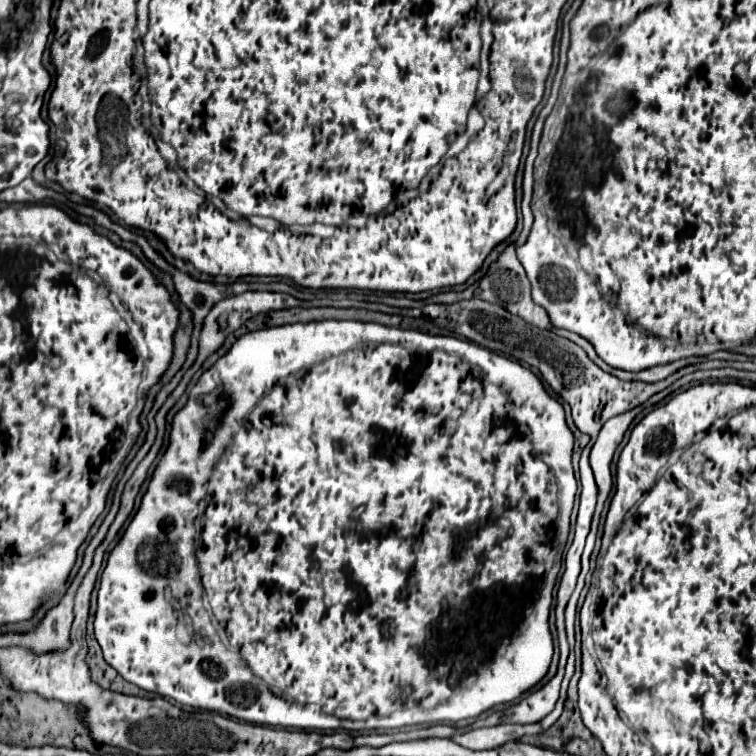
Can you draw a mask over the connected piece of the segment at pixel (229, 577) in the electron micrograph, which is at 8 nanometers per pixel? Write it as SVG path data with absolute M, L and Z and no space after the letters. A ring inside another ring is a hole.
M320 320L320 322L296 322L296 324L286 324L286 326L276 326L276 328L266 328L266 330L254 330L254 332L248 332L248 334L244 334L244 336L240 336L240 338L238 338L238 340L236 340L236 342L234 342L234 344L232 344L232 348L230 348L230 352L228 352L228 354L226 354L226 356L222 356L222 358L220 358L220 360L218 360L218 362L216 362L216 364L214 364L214 366L212 366L212 368L210 368L210 370L208 370L208 372L206 372L206 374L204 374L204 376L202 376L202 378L200 378L200 382L198 382L198 384L196 384L196 388L194 388L194 392L192 392L192 394L190 394L190 398L188 398L188 404L186 404L186 406L184 406L184 408L182 408L182 410L180 410L180 412L178 412L178 414L176 414L176 416L174 416L174 420L172 420L172 432L170 432L170 446L168 446L168 450L166 450L166 454L164 454L164 458L162 458L162 460L160 460L160 464L158 464L158 468L156 468L156 472L154 472L154 476L152 476L152 482L150 482L150 486L148 486L148 492L146 492L146 494L144 494L144 498L142 498L142 504L140 504L140 508L138 508L138 512L136 512L136 514L134 514L134 518L132 518L132 522L130 522L130 526L128 526L128 528L126 528L126 532L124 532L124 536L122 536L122 540L120 540L120 542L118 542L118 544L116 544L116 548L114 548L114 550L112 550L112 552L110 552L110 558L108 558L108 564L106 564L106 568L104 568L104 572L102 572L102 580L100 580L100 590L98 590L98 610L96 610L96 613L95 613L95 620L94 620L94 635L95 635L95 638L96 638L96 640L98 640L98 644L100 644L100 648L102 648L102 652L104 652L104 660L106 660L106 662L108 662L108 664L110 664L110 666L114 666L114 670L116 670L116 672L118 672L118 674L120 674L120 676L122 676L122 678L124 678L124 680L128 680L128 682L134 682L134 684L136 684L136 686L138 686L138 688L144 688L144 690L152 690L152 692L156 692L156 694L160 694L160 696L168 696L168 698L172 698L172 700L176 700L176 702L178 702L178 704L184 704L184 706L192 706L192 708L200 708L200 710L210 710L210 712L222 712L222 714L226 714L226 716L232 716L232 718L238 718L238 720L246 720L246 722L252 722L252 724L262 724L262 726L276 726L276 728L302 728L302 730L320 730L320 731L331 731L331 730L332 730L332 732L348 732L348 734L352 734L352 736L364 736L364 734L398 734L398 732L408 732L408 730L413 730L413 729L414 729L414 730L418 730L418 728L430 728L430 726L440 726L440 724L444 724L444 726L447 726L447 722L448 722L448 720L450 720L450 722L460 722L460 720L468 720L468 718L476 718L476 716L480 716L480 714L482 714L482 712L486 712L486 710L490 710L490 708L494 708L494 706L498 706L498 704L506 704L506 702L512 702L512 700L516 700L516 698L518 698L518 697L520 697L520 696L522 696L522 694L524 694L524 692L526 692L526 690L530 690L530 688L532 688L532 686L536 686L536 684L538 684L538 682L540 682L540 680L542 680L542 678L544 678L544 676L546 676L546 674L547 674L547 672L548 672L548 666L550 666L550 663L551 663L551 660L552 660L552 656L553 656L553 653L554 653L554 646L553 646L553 638L552 638L552 635L551 635L551 632L550 632L550 628L549 628L549 615L550 615L550 604L552 604L552 592L542 592L542 586L544 586L544 580L546 580L546 576L548 576L548 572L550 572L550 568L552 568L552 566L554 566L554 558L556 558L556 554L558 554L558 544L556 544L556 518L558 518L558 514L560 514L560 506L558 506L558 492L560 492L560 490L572 490L572 500L574 500L574 490L576 490L576 480L574 480L574 470L572 470L572 444L574 444L574 436L572 436L572 432L570 432L570 428L568 428L568 426L566 426L566 420L564 420L564 408L562 408L562 404L560 404L560 402L558 402L558 400L556 400L556 398L552 398L552 396L550 396L550 394L548 394L548 392L546 392L546 388L544 388L544 386L542 386L542 382L540 382L540 378L538 378L538 376L536 376L536 374L532 374L532 372L530 372L530 370L528 370L528 368L524 368L524 366L522 366L522 364L520 364L520 362L516 362L516 360L510 360L510 358L504 358L504 356L500 356L500 354L496 354L496 352L490 352L490 350L488 350L488 348L484 348L484 347L482 347L482 346L480 346L480 345L478 345L478 344L476 344L476 343L474 343L474 342L468 342L468 340L465 340L465 339L460 339L460 338L457 338L457 337L454 337L454 336L438 336L438 335L430 335L430 334L427 334L427 333L424 333L424 332L421 332L421 331L419 331L419 330L417 330L417 329L404 329L404 330L402 330L402 328L394 328L394 326L385 326L385 325L382 325L382 324L378 324L378 323L373 323L373 322L358 322L358 320ZM162 558L176 558L176 560L178 560L178 562L176 562L176 564L178 564L178 566L174 566L174 570L170 570L170 574L166 574L166 576L162 576ZM448 560L450 560L450 592L448 592L448 584L446 584L446 582L448 582L448 580L446 580L446 574L444 574L444 572L446 572L446 568L448 568ZM170 596L176 596L176 608L180 608L180 612L172 612L172 610L174 610L174 606L172 606L172 602L170 602ZM168 610L170 610L170 612L172 612L172 616L176 616L176 632L168 632L168 630L170 630L170 626L168 626Z

